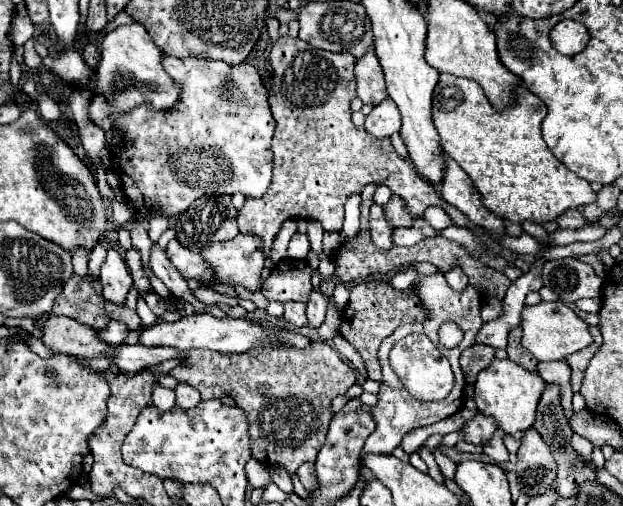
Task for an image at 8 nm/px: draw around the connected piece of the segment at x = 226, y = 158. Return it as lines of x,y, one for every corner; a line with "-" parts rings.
168,55
164,57
162,65
164,65
166,73
182,87
182,99
180,99
180,103
176,103
176,107
172,111
158,113
158,111
150,109
148,103
144,103
144,107
136,107
134,111
130,111
126,115
110,117
108,115
110,103
106,99
102,99
100,95
94,95
94,99
90,103
90,119
104,131
108,131
108,127
112,127
112,125
118,125
120,135
126,141
112,157
112,167
122,179
122,189
124,189
132,209
138,215
144,215
144,221
138,221
136,225
132,225
132,223
126,223
126,225
130,227
132,245
142,253
144,269
148,273
148,279
154,291
164,300
166,309
175,312
177,307
172,294
164,283
154,275
148,263
150,245
152,245
150,237
146,233
150,211
154,207
162,207
168,217
174,217
174,215
180,215
182,211
186,211
196,199
200,199
204,195
214,195
214,193
232,195
232,193
242,191
246,197
262,197
270,185
270,175
272,175
270,141
272,141
276,123
274,123
274,117
272,117
268,101
266,101
268,91
262,83
262,77
258,75
258,71
252,65
248,65
248,63
226,65
224,61
206,61
206,59
194,59
194,57
176,59
176,57
168,57

